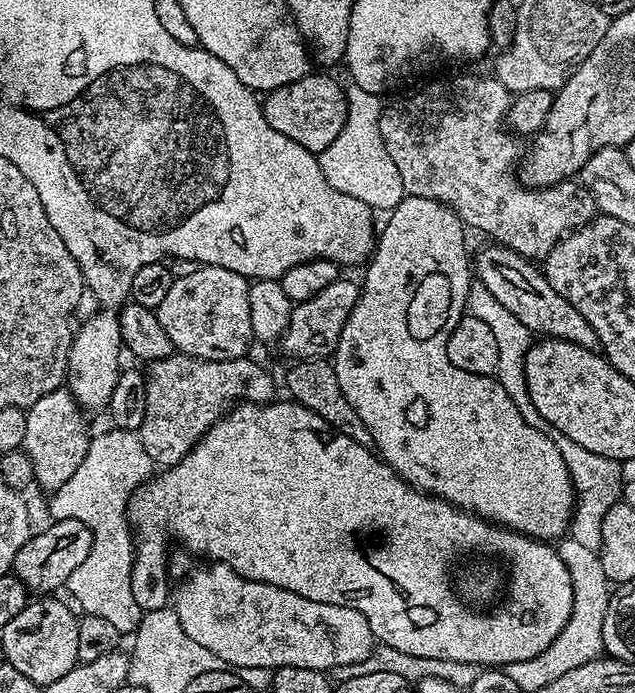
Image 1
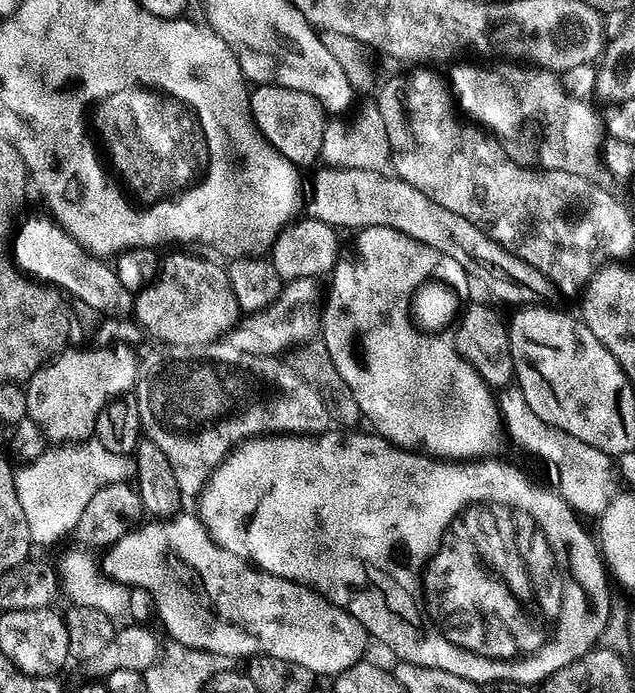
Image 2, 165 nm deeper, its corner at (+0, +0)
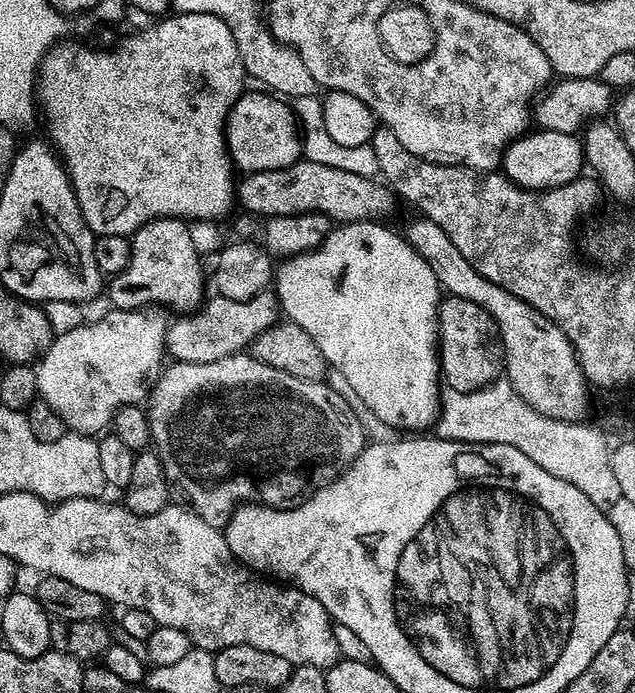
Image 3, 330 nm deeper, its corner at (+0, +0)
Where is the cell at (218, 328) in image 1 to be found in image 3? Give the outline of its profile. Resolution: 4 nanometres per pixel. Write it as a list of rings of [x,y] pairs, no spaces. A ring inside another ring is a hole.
[[[157,216],[155,220],[146,222],[133,232],[129,262],[125,269],[113,275],[106,284],[106,296],[113,309],[125,312],[135,308],[147,308],[149,306],[163,306],[176,314],[187,314],[200,307],[204,296],[204,272],[200,269],[202,256],[196,252],[191,238],[189,225],[185,221],[174,216]]]

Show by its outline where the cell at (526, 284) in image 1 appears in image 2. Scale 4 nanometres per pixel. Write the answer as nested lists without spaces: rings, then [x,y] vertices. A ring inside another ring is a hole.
[[[327,166],[316,170],[312,193],[308,196],[307,215],[311,219],[326,222],[337,230],[386,226],[401,232],[446,254],[446,258],[454,258],[475,283],[477,280],[490,295],[511,306],[532,306],[539,301],[536,300],[539,296],[554,292],[553,285],[540,272],[534,271],[500,244],[495,244],[480,228],[466,222],[466,218],[458,218],[458,214],[450,214],[450,210],[438,206],[438,202],[430,202],[426,194],[414,190],[410,182],[402,182],[395,174]]]

